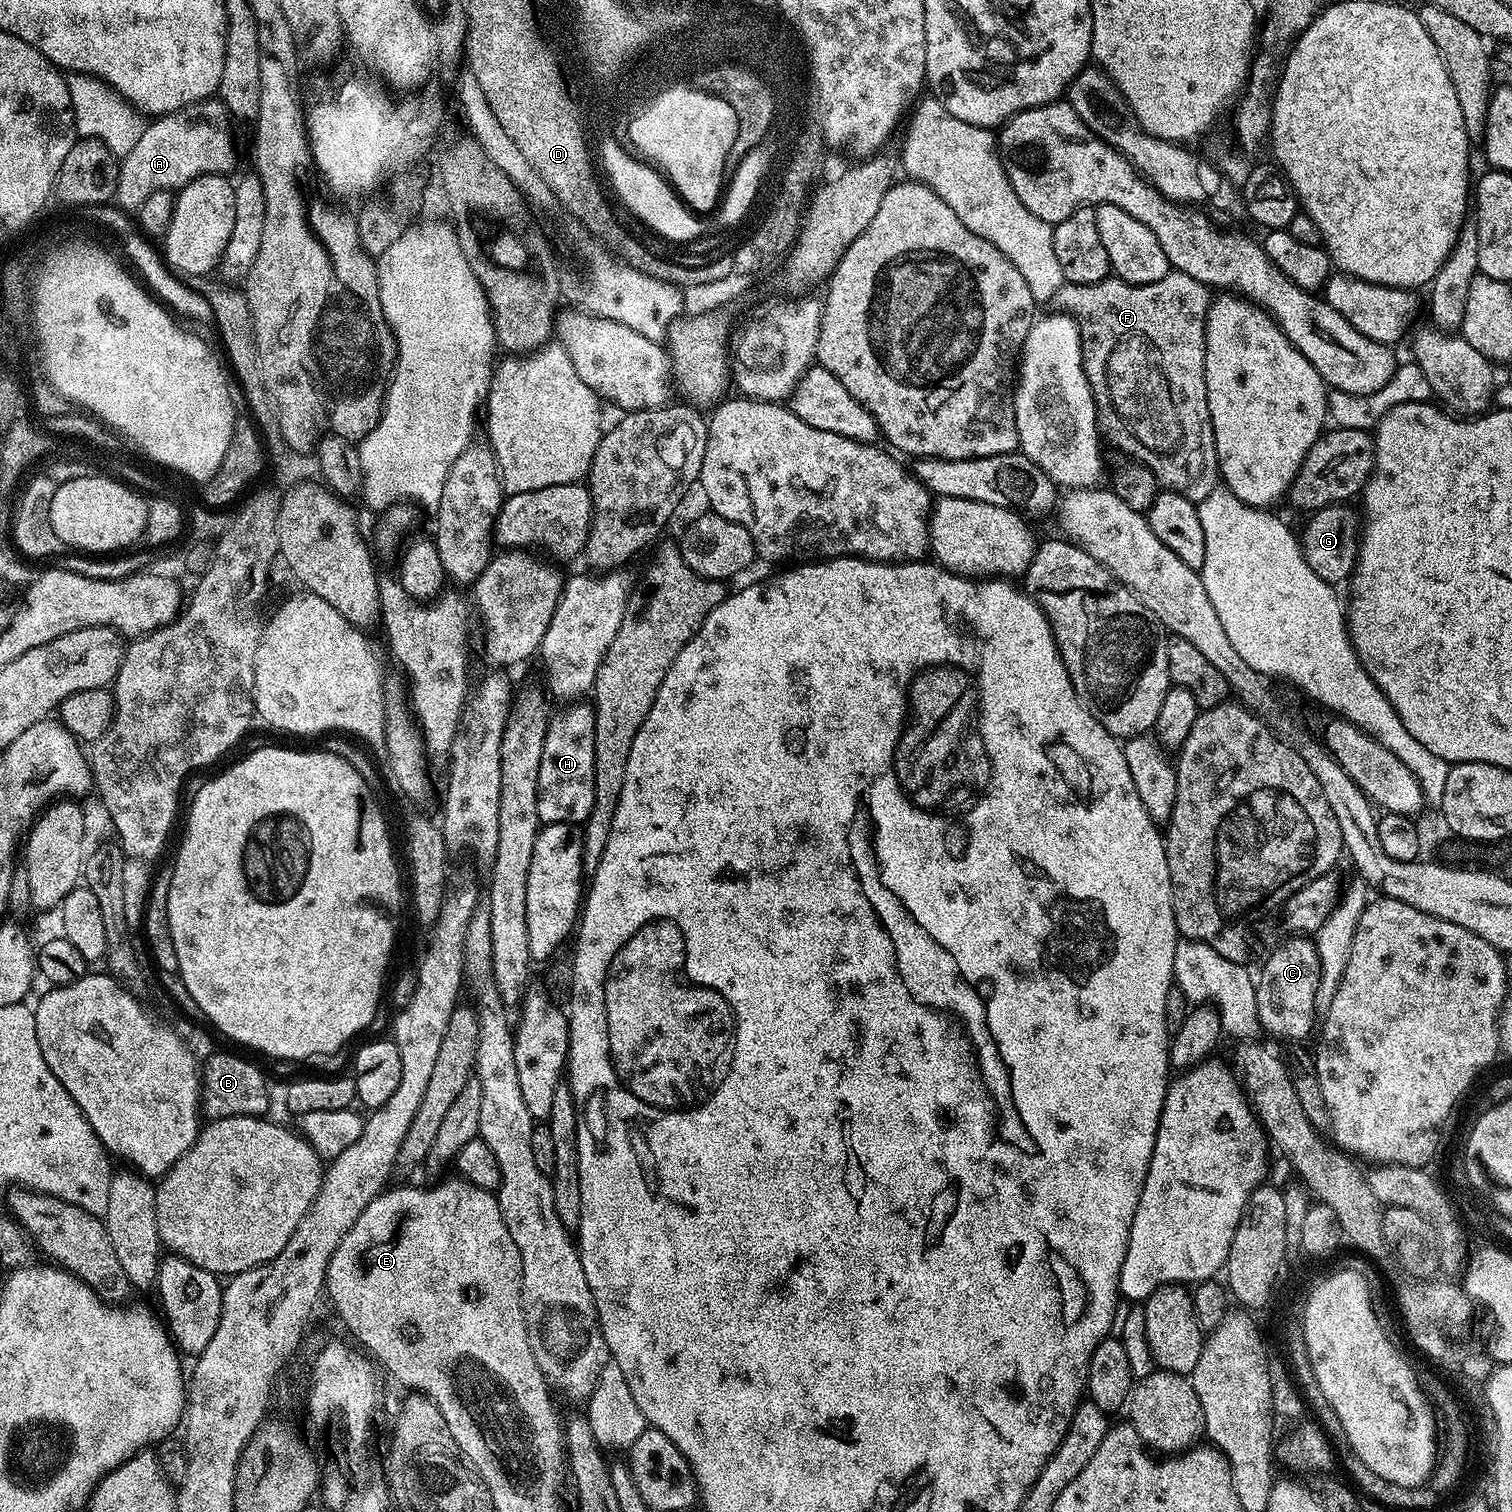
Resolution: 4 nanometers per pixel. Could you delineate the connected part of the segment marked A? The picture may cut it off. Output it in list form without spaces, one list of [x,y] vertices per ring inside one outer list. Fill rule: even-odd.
[[[216,98],[147,123],[137,145],[119,163],[114,197],[117,205],[132,212],[154,193],[177,191],[202,176],[229,175],[236,164],[230,126],[232,122],[228,112]]]

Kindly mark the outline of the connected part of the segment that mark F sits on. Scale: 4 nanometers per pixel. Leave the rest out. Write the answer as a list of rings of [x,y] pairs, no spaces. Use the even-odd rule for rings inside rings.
[[[1170,270],[1158,282],[1143,284],[1127,284],[1119,278],[1099,280],[1093,284],[1069,284],[1067,282],[1058,290],[1054,304],[1059,311],[1068,313],[1080,326],[1083,340],[1084,368],[1093,392],[1097,410],[1097,426],[1099,434],[1108,440],[1125,457],[1144,464],[1156,476],[1159,482],[1169,492],[1181,492],[1187,500],[1199,502],[1204,500],[1218,486],[1220,465],[1216,462],[1216,443],[1210,418],[1210,406],[1206,402],[1206,318],[1210,303],[1210,289],[1207,284],[1190,278],[1190,274]]]

